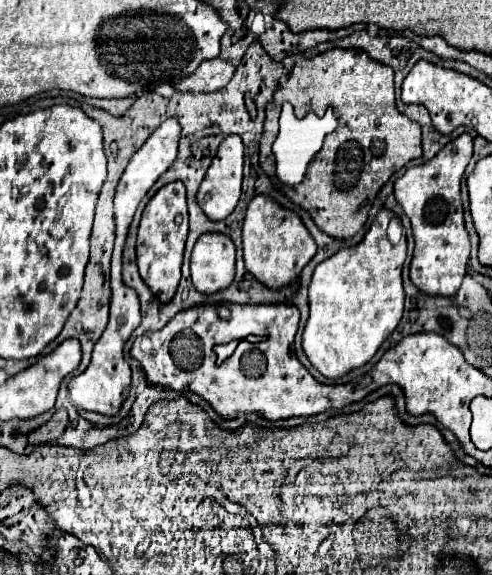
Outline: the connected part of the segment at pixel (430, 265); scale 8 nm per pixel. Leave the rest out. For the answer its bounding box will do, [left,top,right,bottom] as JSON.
[394,134,472,296]

